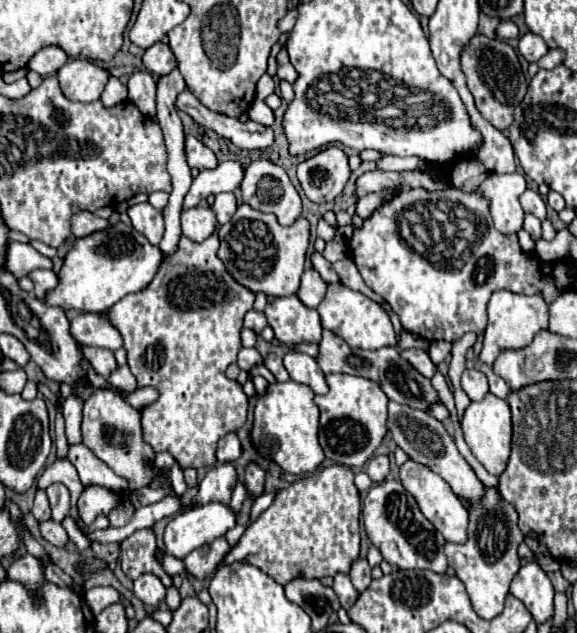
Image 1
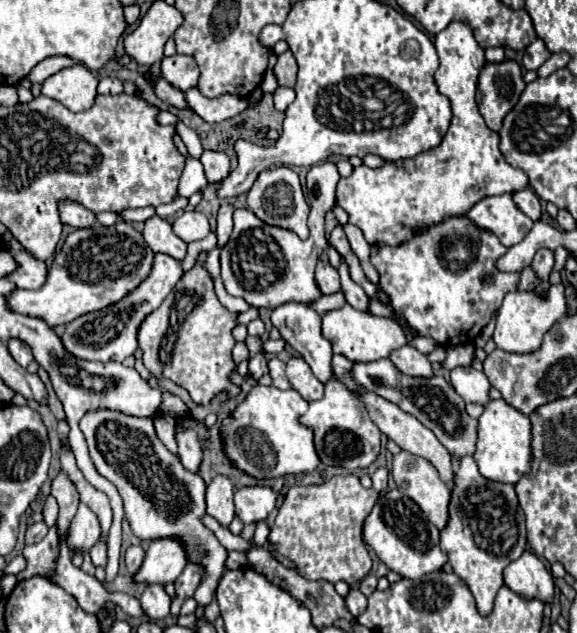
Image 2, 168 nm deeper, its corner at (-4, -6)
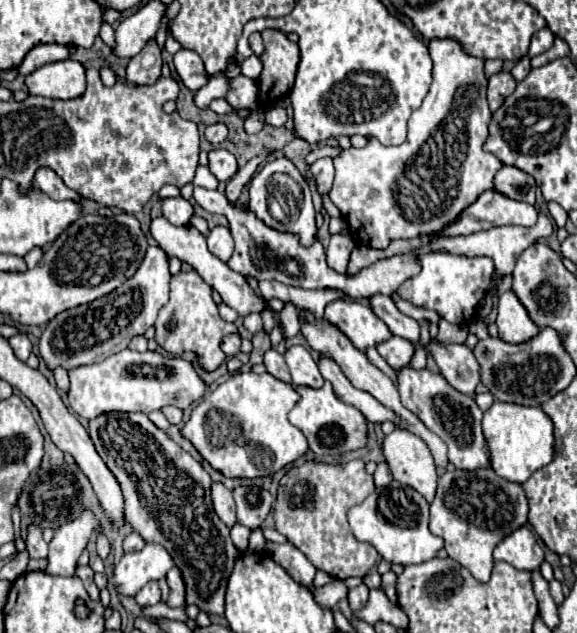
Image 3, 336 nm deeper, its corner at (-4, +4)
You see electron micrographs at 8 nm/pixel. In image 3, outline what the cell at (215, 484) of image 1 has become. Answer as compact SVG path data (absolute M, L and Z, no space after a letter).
M212 483L212 503L216 515L224 521L226 527L232 529L232 525L236 523L236 505L232 499L232 491L222 483Z

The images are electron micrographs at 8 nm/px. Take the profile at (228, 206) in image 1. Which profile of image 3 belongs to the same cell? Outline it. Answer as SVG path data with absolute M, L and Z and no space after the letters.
M214 227L208 235L208 249L220 257L222 261L228 261L234 253L234 239L230 235L228 227Z

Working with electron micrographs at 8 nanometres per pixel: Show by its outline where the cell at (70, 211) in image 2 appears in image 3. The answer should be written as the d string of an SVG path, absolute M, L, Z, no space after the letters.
M40 167L34 175L34 185L38 189L44 189L44 193L48 193L50 197L56 197L56 199L72 199L72 197L80 197L76 191L68 189L64 185L64 181L48 167Z

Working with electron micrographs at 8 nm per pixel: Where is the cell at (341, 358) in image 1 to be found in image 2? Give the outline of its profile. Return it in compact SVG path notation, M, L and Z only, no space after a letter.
M378 359L378 361L358 361L350 369L352 379L356 385L364 387L366 391L372 391L390 403L396 403L402 411L414 415L420 423L424 423L428 429L434 431L434 435L448 447L448 451L456 457L464 457L468 453L474 453L476 443L476 419L472 419L464 411L464 401L460 395L456 395L454 387L444 377L410 377L404 375L390 359Z

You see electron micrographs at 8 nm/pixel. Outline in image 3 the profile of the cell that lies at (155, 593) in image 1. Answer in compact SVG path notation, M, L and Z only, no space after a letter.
M150 581L148 585L144 585L134 599L136 599L136 603L138 603L140 607L156 605L156 603L160 601L160 587L158 587L158 583L156 583L156 581Z

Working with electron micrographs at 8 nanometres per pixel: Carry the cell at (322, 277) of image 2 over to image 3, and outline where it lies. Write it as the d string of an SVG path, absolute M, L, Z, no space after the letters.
M332 235L330 237L330 245L326 249L326 259L328 259L328 265L336 271L346 271L348 267L348 259L350 259L350 253L352 249L356 247L356 243L352 241L350 235Z

